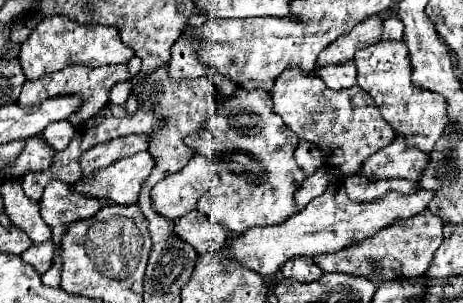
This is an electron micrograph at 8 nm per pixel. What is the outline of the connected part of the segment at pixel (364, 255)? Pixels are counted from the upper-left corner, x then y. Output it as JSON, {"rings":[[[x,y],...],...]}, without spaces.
{"rings":[[[424,209],[422,213],[408,217],[404,223],[402,221],[392,223],[390,227],[378,231],[376,235],[366,237],[356,245],[350,245],[338,253],[314,257],[314,263],[318,263],[322,271],[340,271],[340,273],[370,277],[376,285],[390,281],[398,275],[402,275],[402,279],[422,277],[428,265],[432,263],[432,253],[440,247],[442,225],[444,223],[438,215],[434,215],[430,209]]]}

